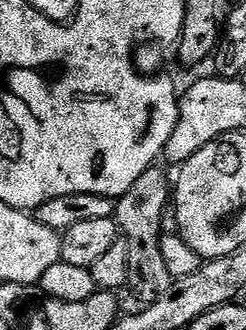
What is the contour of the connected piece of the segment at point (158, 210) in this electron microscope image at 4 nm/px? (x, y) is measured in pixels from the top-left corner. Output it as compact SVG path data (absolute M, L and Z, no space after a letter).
M153 165L130 185L130 189L125 195L116 199L116 226L122 241L128 249L130 260L130 277L128 278L127 290L132 291L136 299L141 299L141 304L147 305L158 301L170 289L172 278L170 269L166 269L166 261L162 258L162 249L160 248L160 236L164 223L164 214L170 211L170 179L168 175L160 168L160 165Z

